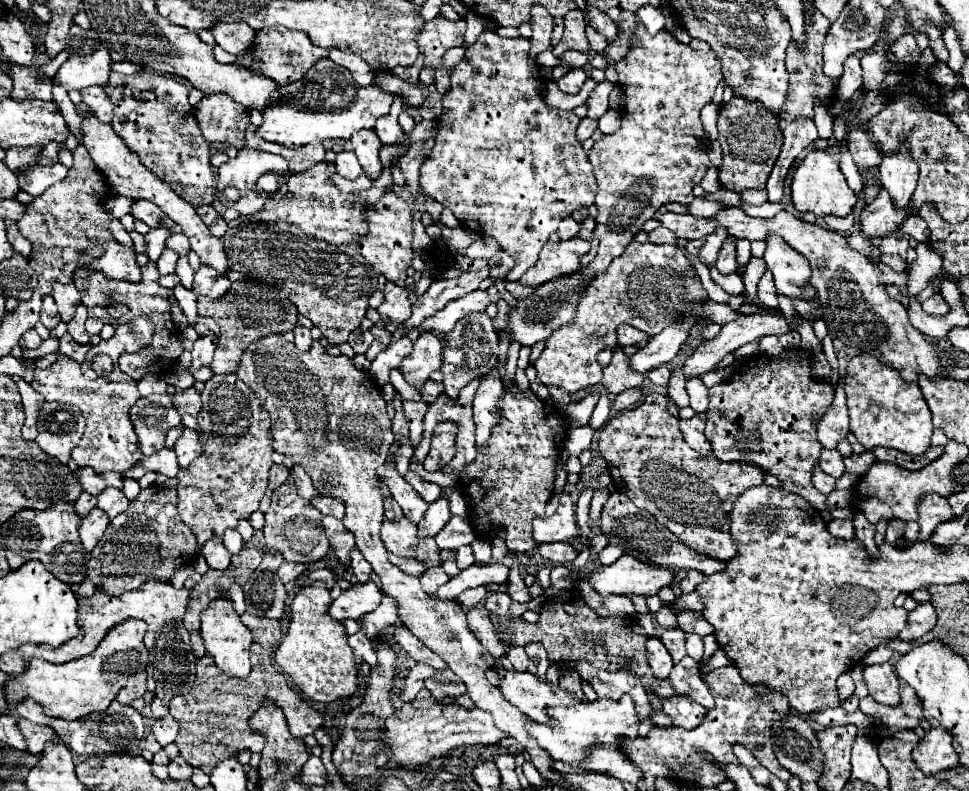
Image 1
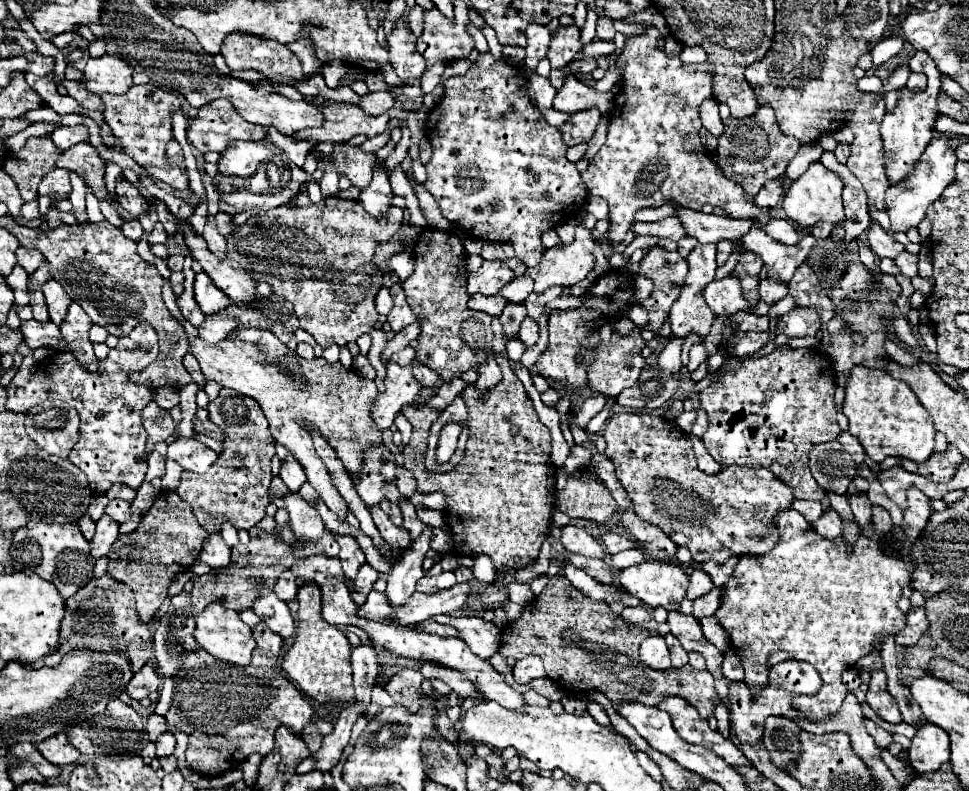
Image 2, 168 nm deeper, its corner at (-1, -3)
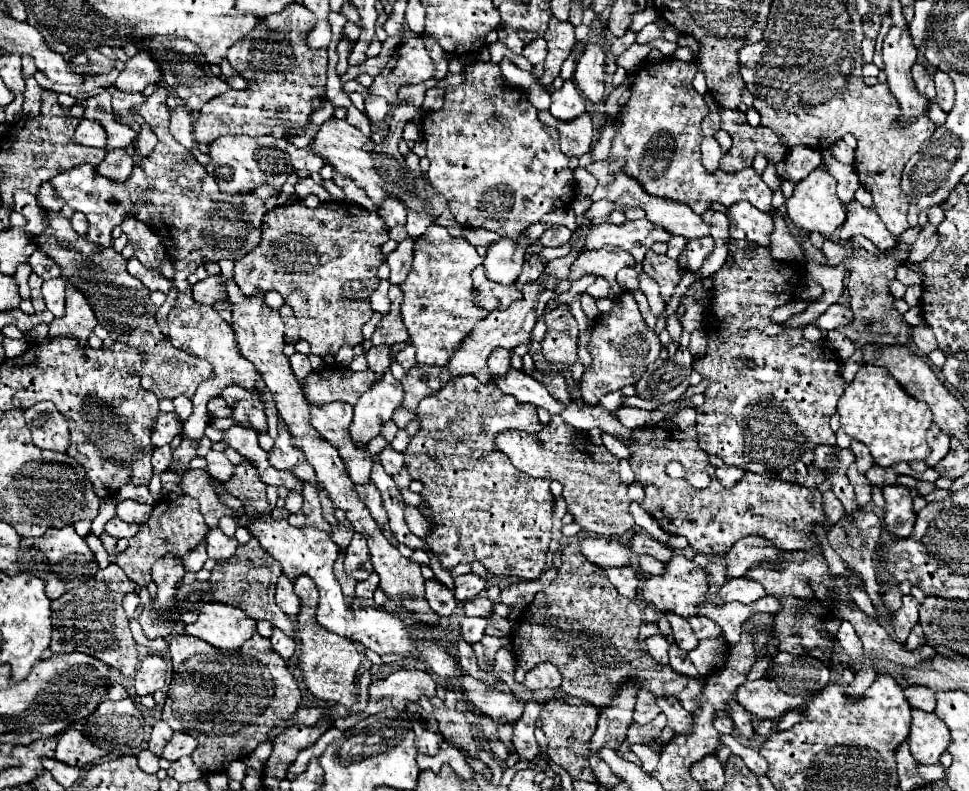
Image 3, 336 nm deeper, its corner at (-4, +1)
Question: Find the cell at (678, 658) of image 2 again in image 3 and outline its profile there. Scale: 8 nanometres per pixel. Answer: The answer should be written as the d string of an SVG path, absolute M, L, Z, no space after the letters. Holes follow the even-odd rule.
M670 644L670 666L680 672L680 674L686 674L686 676L698 676L698 670L694 668L694 664L690 662L688 654L684 650L680 650L676 644Z

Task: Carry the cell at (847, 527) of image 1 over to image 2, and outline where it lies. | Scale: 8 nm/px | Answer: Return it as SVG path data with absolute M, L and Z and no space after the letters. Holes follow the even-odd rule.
M833 508L825 510L821 514L821 518L813 524L813 530L819 532L821 536L825 536L825 538L837 538L837 536L841 536L841 528L843 528L843 522L841 522L839 514Z

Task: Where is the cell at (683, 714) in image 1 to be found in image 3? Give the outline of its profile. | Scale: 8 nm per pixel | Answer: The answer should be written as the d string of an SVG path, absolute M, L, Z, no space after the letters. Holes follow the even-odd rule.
M674 696L656 698L656 704L658 704L660 710L666 714L668 726L670 726L676 734L682 734L682 728L686 728L686 734L690 734L692 724L694 724L694 716L688 712L688 710L684 710L682 704L680 704Z

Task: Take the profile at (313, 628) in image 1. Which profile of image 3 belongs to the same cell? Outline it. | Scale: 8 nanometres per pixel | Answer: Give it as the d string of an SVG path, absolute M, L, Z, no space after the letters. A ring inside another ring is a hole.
M300 576L294 580L294 590L300 598L300 612L298 612L298 638L302 642L302 652L298 656L298 668L302 672L302 680L306 688L320 700L328 702L338 702L344 706L356 704L356 672L362 662L362 654L358 652L356 644L350 642L348 638L336 636L316 622L316 606L318 606L318 590L314 582L306 576Z

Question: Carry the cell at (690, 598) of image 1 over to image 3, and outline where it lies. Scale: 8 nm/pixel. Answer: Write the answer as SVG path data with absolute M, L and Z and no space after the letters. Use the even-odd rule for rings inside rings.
M734 578L734 580L728 580L718 592L716 592L716 598L720 598L722 602L742 602L742 604L750 604L750 602L756 602L758 598L766 596L764 592L764 586L758 584L758 582L752 582L748 578Z

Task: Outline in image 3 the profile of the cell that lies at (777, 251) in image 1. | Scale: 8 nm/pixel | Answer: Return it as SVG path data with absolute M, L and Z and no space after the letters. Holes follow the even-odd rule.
M738 202L728 210L730 238L756 242L758 246L770 246L770 234L774 230L774 220L770 214L762 214L750 206L750 202Z

